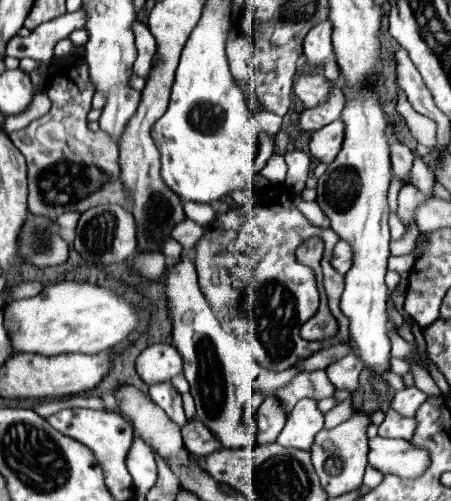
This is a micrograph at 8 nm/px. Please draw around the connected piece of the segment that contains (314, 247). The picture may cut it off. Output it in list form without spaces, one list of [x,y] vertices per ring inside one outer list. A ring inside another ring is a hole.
[[[311,238],[311,240],[307,240],[307,242],[301,246],[301,250],[297,250],[297,258],[299,258],[303,264],[307,264],[307,266],[313,268],[317,280],[323,280],[323,272],[321,272],[323,248],[325,248],[325,246],[323,246],[323,240]]]

